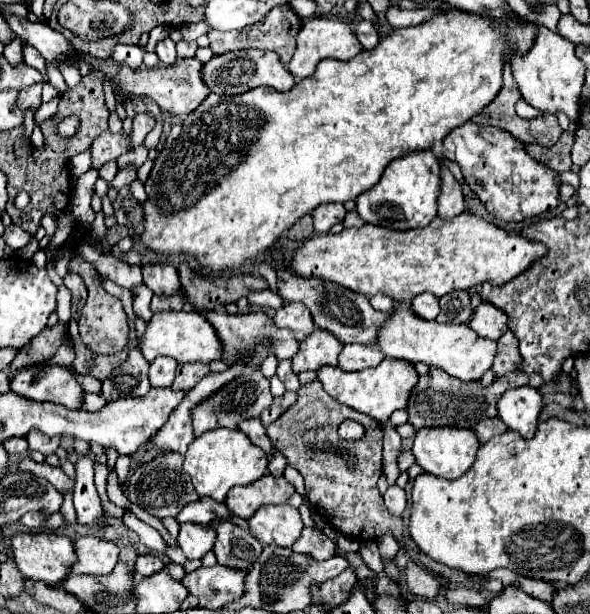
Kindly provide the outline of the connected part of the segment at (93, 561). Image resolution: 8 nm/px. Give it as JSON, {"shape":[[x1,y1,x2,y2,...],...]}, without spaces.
{"shape":[[80,537,74,543,74,549,78,561,72,567,72,573,108,575,118,563,118,547,96,537]]}

